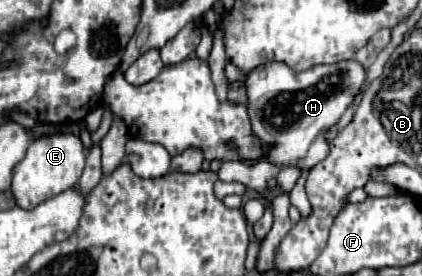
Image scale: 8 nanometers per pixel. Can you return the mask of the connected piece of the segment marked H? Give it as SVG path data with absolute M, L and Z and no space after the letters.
M356 60L322 64L304 72L294 72L282 62L268 62L250 72L250 76L246 78L248 88L246 108L250 114L250 126L254 130L254 136L258 138L258 142L262 142L262 146L266 146L264 158L270 164L296 166L304 172L322 162L330 154L330 142L326 140L326 132L340 120L346 108L354 102L354 96L360 92L362 84L364 84L364 68Z

